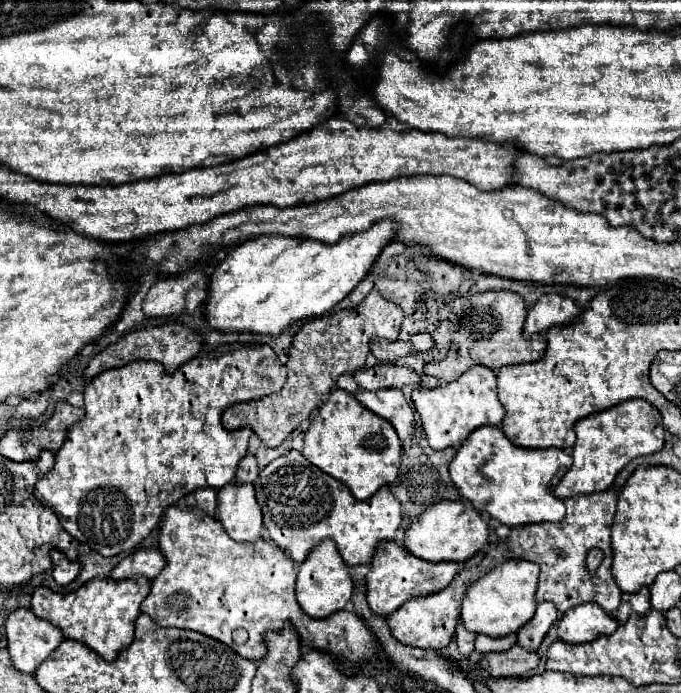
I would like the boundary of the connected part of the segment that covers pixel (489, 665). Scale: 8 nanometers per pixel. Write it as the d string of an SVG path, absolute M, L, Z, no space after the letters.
M514 644L506 652L490 652L484 654L480 664L484 670L488 670L492 676L526 676L530 670L534 670L540 662L540 656L536 652L528 652Z

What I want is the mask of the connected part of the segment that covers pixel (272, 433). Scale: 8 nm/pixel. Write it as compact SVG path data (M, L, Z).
M370 292L364 302L352 310L342 310L338 314L306 322L298 330L290 346L286 362L288 378L284 388L246 406L242 402L232 404L222 416L224 428L238 430L248 426L268 448L280 446L284 438L304 420L308 420L312 410L328 398L328 394L336 388L338 376L364 368L368 356L368 342L372 336L386 336L388 340L398 340L402 318L404 312L398 304L382 298L378 292Z

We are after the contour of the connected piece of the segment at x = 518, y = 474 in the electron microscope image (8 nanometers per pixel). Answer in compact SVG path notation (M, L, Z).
M482 426L474 430L456 456L450 462L450 478L462 498L472 502L472 506L478 512L488 512L492 518L500 520L506 526L518 526L518 524L532 524L532 522L558 522L564 518L564 502L552 494L554 486L562 478L562 474L572 466L572 456L558 448L546 448L546 450L526 450L520 446L514 446L502 430L496 426Z

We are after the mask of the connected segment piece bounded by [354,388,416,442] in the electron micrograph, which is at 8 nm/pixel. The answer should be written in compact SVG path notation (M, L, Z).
M388 388L388 390L378 390L378 392L368 392L368 390L358 390L354 394L368 410L374 414L386 418L398 432L400 440L408 440L414 434L414 412L404 400L402 390L398 388Z

